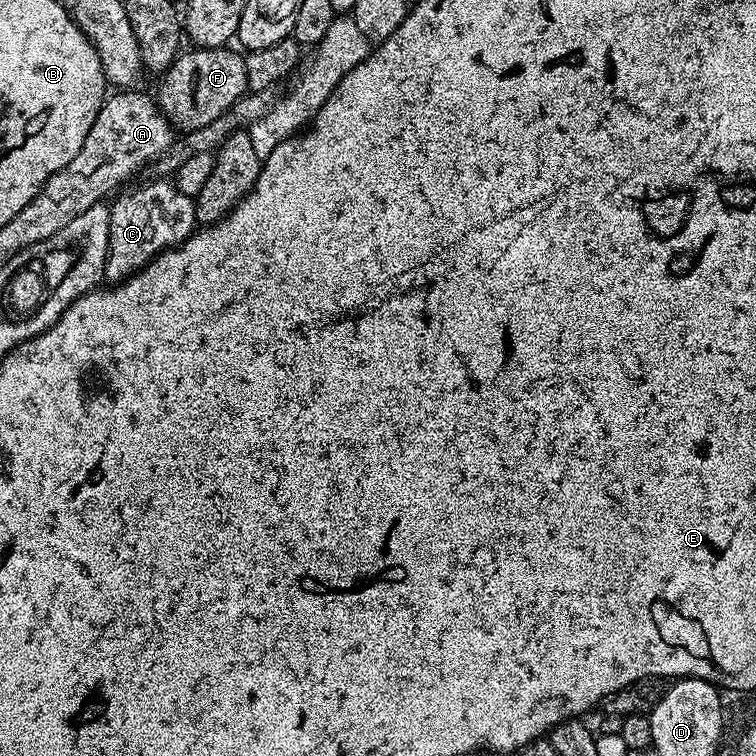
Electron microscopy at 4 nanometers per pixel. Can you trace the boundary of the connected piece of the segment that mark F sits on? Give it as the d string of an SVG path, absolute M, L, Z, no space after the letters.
M235 47L197 48L181 51L163 73L160 93L154 99L164 111L173 129L181 133L201 130L234 106L249 91L246 82L246 62Z

